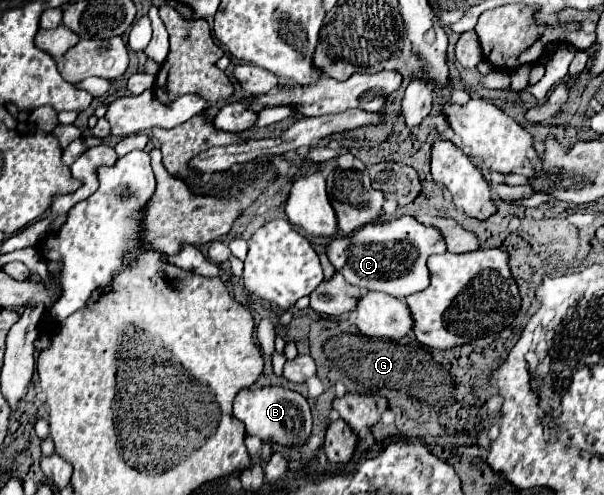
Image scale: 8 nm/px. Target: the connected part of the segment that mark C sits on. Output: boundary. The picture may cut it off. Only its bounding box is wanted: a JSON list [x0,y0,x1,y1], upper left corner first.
[327,216,447,298]

